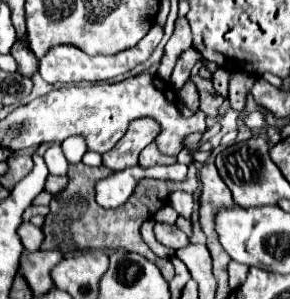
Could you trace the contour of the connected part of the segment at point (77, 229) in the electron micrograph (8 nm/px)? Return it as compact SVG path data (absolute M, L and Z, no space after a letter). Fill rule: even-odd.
M83 162L79 164L71 164L69 166L69 184L65 190L61 190L59 194L55 194L55 198L51 200L49 206L49 214L45 216L43 222L43 234L45 240L41 244L43 250L59 250L61 254L69 256L75 254L79 250L85 248L125 248L129 252L137 252L141 256L145 256L147 260L151 260L153 264L157 264L157 268L161 270L161 274L165 278L173 278L173 264L169 262L169 258L159 258L155 256L149 246L143 242L141 238L141 224L149 218L153 218L157 214L157 210L161 210L167 204L167 198L173 190L185 190L185 192L195 192L199 188L199 180L197 180L197 170L193 168L193 164L189 166L189 174L183 182L169 182L169 180L139 180L137 188L133 190L133 196L129 196L129 200L113 210L105 210L95 202L95 182L101 176L109 176L111 170L105 166L99 168L89 168Z

